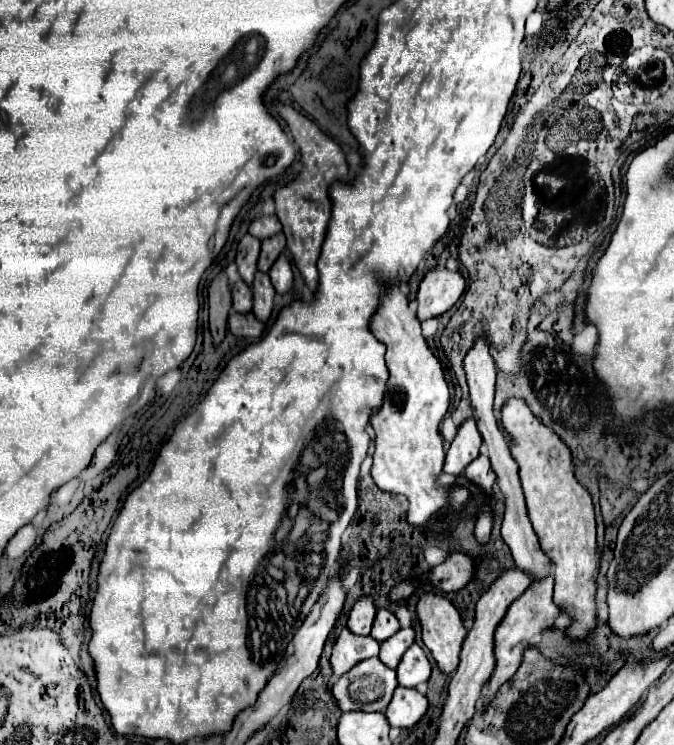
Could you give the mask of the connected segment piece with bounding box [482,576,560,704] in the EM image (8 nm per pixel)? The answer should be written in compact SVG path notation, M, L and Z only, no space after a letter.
M546 576L542 580L536 580L506 612L504 620L500 622L500 626L496 628L496 636L494 636L494 652L496 652L496 670L494 670L494 676L492 676L492 682L488 682L488 686L484 688L484 694L482 694L482 702L488 704L488 700L492 700L492 696L496 694L496 690L500 688L500 684L508 682L514 672L518 670L520 662L522 662L522 654L524 650L530 646L530 640L552 628L554 620L560 616L560 608L552 602L552 584L554 584L554 578L552 576Z

